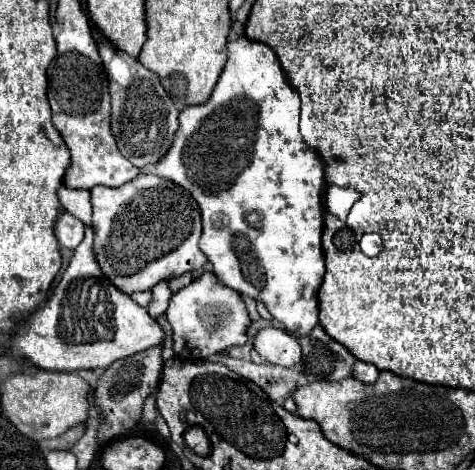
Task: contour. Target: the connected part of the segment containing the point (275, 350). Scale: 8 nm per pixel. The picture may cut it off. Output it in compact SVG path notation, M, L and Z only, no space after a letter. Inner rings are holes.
M265 327L261 333L257 333L255 351L267 363L281 367L293 367L301 361L301 345L297 337L275 327Z

